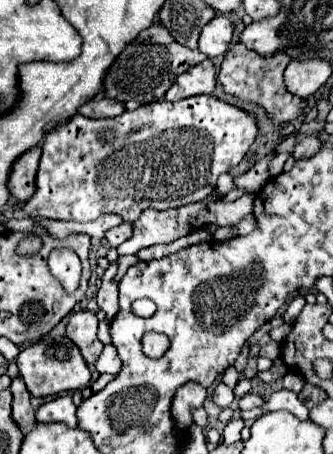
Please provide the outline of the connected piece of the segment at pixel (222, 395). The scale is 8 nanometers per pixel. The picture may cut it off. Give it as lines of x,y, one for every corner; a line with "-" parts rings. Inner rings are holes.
218,383
216,389
214,389
214,395
212,395
212,401
218,405
218,407
230,407
232,401
234,401
234,393
232,389
228,389
224,383

